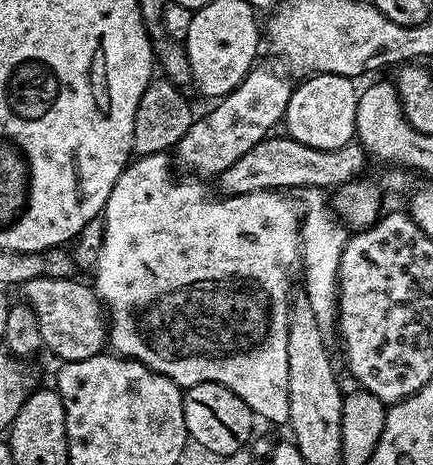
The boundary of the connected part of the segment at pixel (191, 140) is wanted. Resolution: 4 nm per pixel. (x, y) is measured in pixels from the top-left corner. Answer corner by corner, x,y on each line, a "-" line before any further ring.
254,66
253,70
247,73
247,77
236,89
229,95
225,95
222,99
206,113
205,116
194,118
193,124
187,129
185,136
177,142
175,148
175,159
181,162
182,172
192,173
197,177
206,177
205,175
213,175
212,177
220,177
223,169
227,169
231,165
235,165
235,161
239,161
239,157
243,157
243,153
247,153
251,149
255,149
255,145
259,145
259,141
270,138
273,126
280,124
285,117
287,109
287,101
291,97
294,84
288,83
283,76
277,71
272,71
269,67

